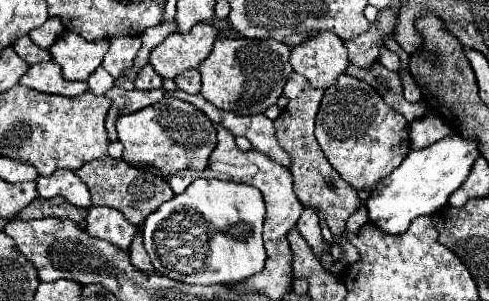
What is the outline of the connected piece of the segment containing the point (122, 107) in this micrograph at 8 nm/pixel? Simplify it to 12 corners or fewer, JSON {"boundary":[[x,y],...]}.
{"boundary":[[113,85],[105,119],[109,141],[117,141],[117,117],[161,101],[163,89],[141,91]]}

